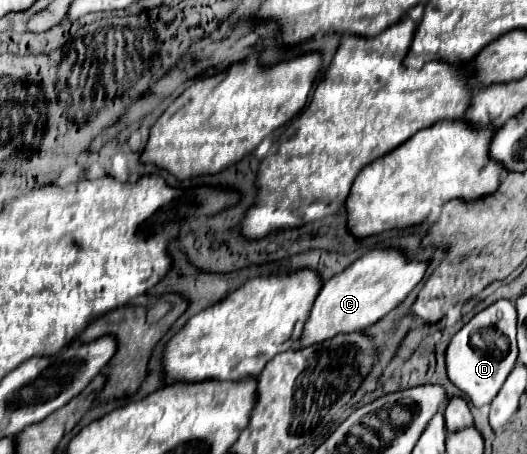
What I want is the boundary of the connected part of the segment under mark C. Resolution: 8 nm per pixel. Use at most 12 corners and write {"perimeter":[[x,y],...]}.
{"perimeter":[[373,249],[323,283],[299,349],[365,331],[427,263]]}

